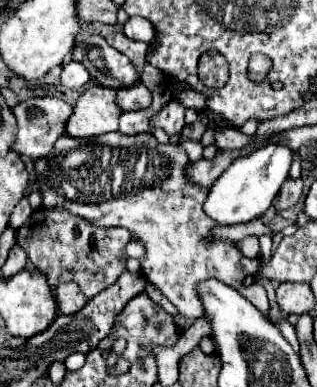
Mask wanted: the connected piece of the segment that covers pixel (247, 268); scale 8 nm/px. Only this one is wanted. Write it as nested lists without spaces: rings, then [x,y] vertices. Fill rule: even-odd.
[[[116,131],[90,139],[60,137],[52,157],[36,161],[36,185],[42,191],[44,207],[70,207],[74,213],[84,215],[90,223],[98,227],[126,227],[132,231],[132,239],[144,241],[144,245],[148,247],[148,257],[144,259],[148,261],[148,267],[142,267],[142,273],[152,285],[156,285],[164,293],[164,297],[168,297],[168,301],[180,311],[180,315],[188,319],[202,317],[204,305],[196,289],[206,279],[218,279],[238,289],[263,315],[268,316],[270,305],[264,287],[258,283],[244,287],[244,279],[258,271],[260,259],[248,259],[240,253],[234,241],[216,239],[212,235],[218,223],[210,221],[210,217],[202,209],[208,197],[208,187],[194,185],[186,179],[188,163],[190,159],[180,143],[162,145],[152,133],[140,133],[130,137]]]

